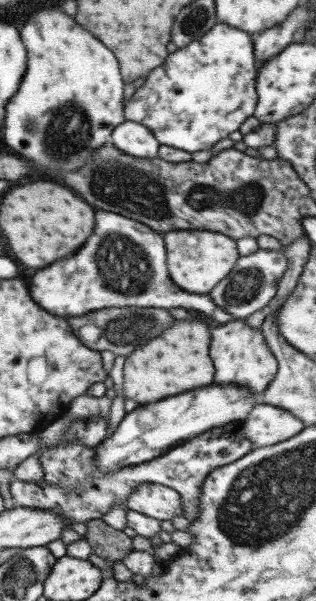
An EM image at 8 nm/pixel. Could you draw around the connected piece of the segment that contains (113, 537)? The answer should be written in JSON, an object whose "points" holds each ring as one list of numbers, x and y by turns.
{"points":[[101,518,87,520,84,525,86,532,83,538,91,546,93,553,101,557,111,569,113,561,122,561,122,557,132,550,131,538,121,530,103,523]]}

